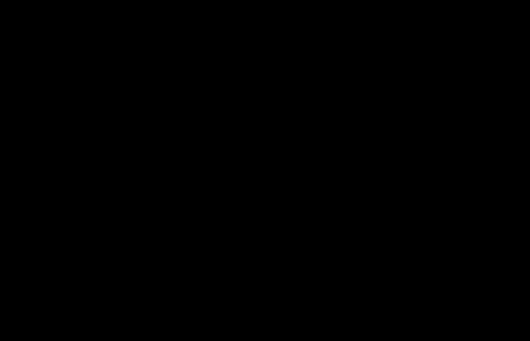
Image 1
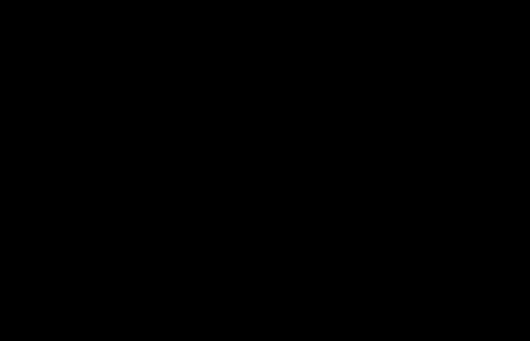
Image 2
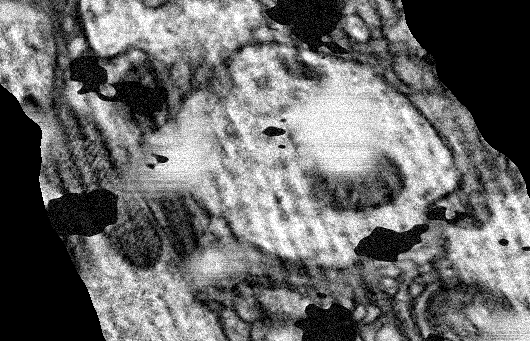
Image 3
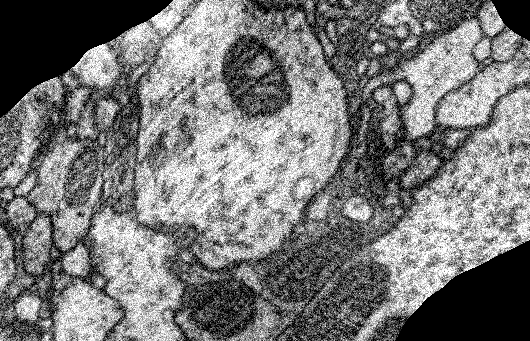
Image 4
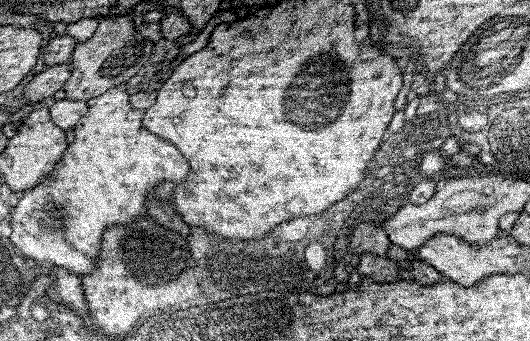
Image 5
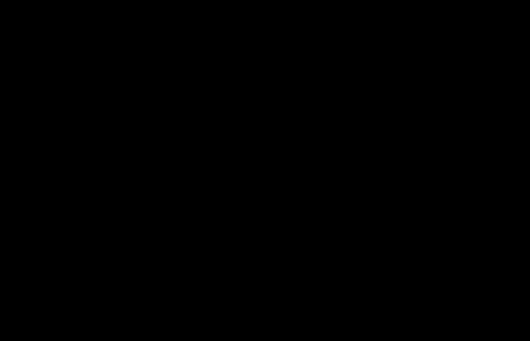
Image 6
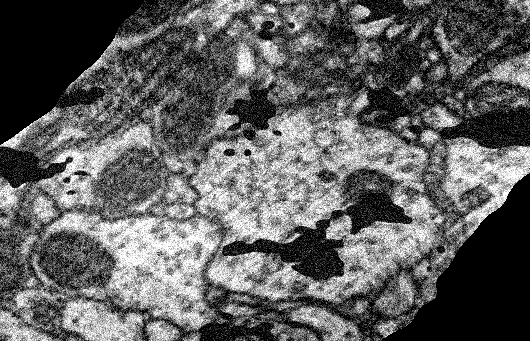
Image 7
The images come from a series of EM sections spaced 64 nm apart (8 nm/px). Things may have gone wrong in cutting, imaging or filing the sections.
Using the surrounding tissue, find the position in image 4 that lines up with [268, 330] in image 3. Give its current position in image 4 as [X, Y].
[418, 131]

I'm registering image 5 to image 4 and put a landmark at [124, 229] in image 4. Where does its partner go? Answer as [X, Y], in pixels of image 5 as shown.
[124, 119]

